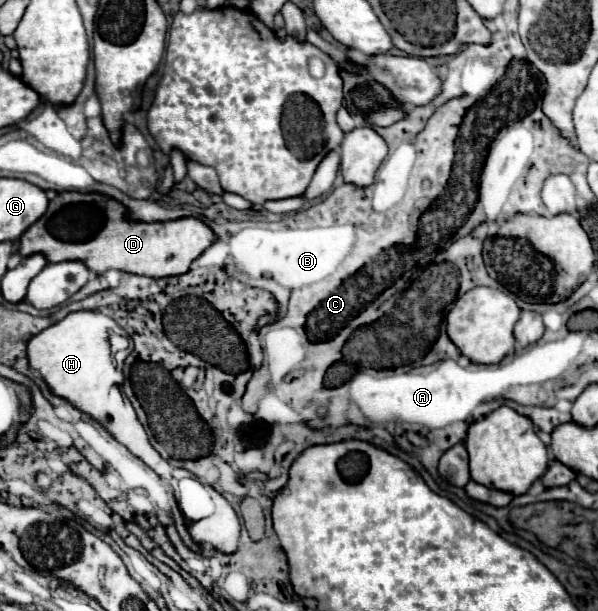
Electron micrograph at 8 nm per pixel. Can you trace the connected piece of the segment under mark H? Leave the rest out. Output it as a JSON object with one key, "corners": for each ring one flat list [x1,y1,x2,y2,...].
{"corners":[[72,311,62,321,46,327,38,335,34,335,28,343,28,361,30,367,40,371,44,381,50,385,54,395,68,399,72,405,76,405,80,411,92,415,96,421,106,425,106,395,110,391,112,383,112,351,110,351,110,317,106,317,100,311]]}

